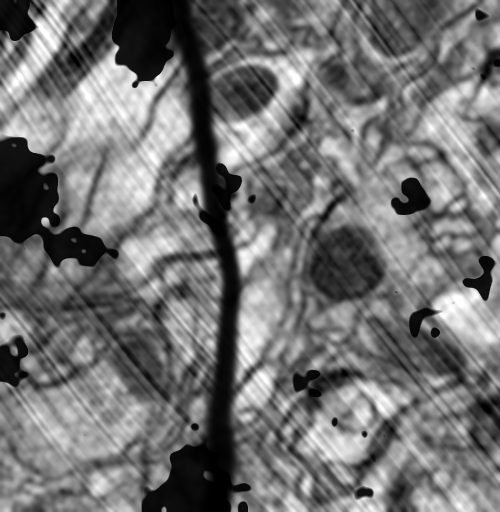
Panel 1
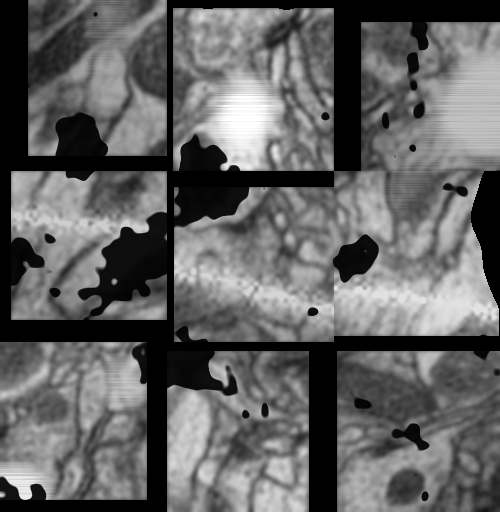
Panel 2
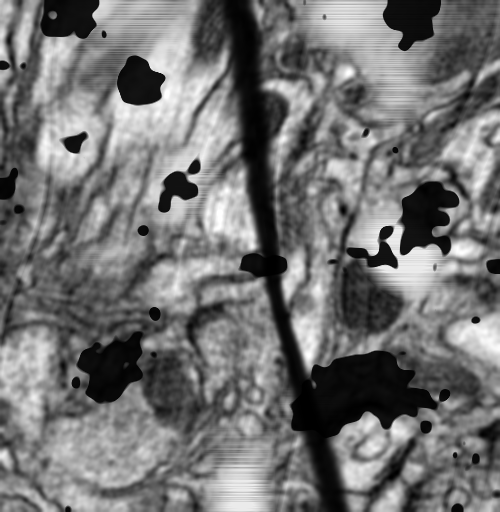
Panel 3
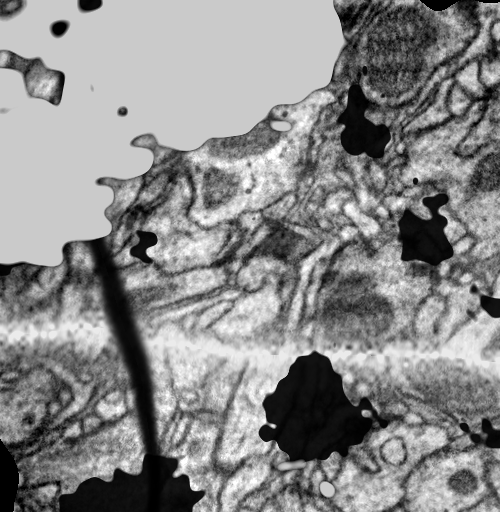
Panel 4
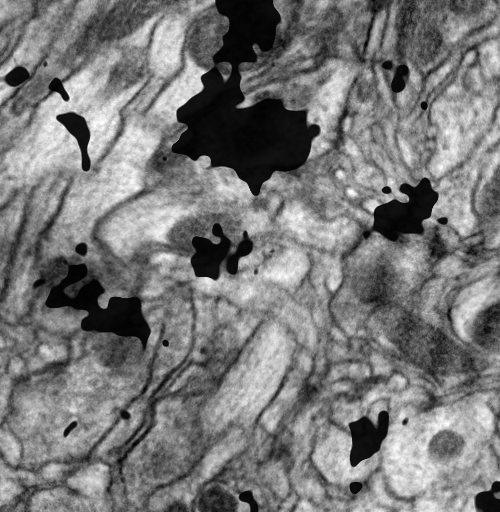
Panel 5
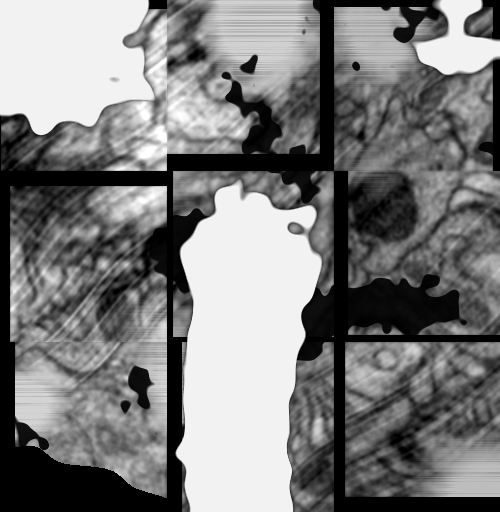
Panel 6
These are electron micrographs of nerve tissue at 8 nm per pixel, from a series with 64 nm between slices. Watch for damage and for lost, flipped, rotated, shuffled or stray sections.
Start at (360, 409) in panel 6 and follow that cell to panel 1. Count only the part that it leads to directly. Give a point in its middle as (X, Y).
(347, 477)

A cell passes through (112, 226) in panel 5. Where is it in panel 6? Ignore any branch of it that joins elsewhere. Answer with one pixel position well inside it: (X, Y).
(138, 200)

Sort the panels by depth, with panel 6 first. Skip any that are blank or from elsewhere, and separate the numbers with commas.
6, 3, 1, 4, 5, 2

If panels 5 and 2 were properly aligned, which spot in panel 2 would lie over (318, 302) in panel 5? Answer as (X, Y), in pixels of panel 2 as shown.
(239, 363)

